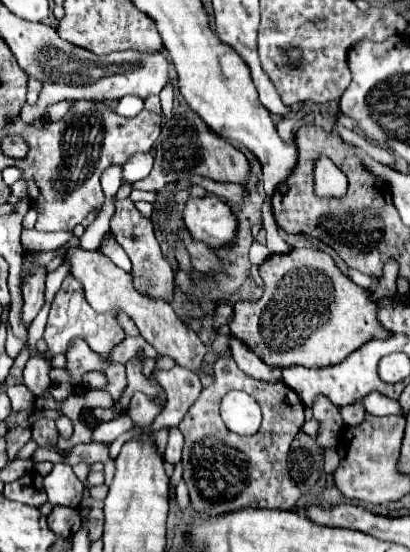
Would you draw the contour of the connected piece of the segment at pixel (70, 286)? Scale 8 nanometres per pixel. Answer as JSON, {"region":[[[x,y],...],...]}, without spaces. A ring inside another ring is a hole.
{"region":[[[67,275],[63,285],[61,285],[61,289],[57,291],[57,295],[53,299],[43,339],[47,341],[49,351],[53,355],[57,355],[59,353],[59,345],[69,345],[69,341],[73,337],[83,337],[97,355],[107,359],[111,355],[113,347],[119,345],[125,339],[125,333],[123,333],[121,325],[117,323],[117,313],[119,313],[119,309],[113,309],[113,311],[107,311],[107,313],[95,313],[91,309],[91,305],[87,303],[87,299],[85,299],[83,285],[79,281],[75,281],[75,277]]]}

